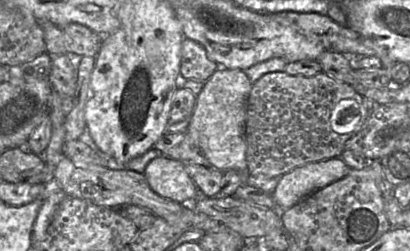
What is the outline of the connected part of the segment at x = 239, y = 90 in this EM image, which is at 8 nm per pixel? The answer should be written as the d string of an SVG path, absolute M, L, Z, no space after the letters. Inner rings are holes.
M218 67L211 77L204 82L204 86L196 97L196 104L190 116L187 133L192 137L199 152L216 168L225 172L237 170L248 172L246 161L247 143L245 137L246 105L253 83L245 72L240 69L226 69Z

